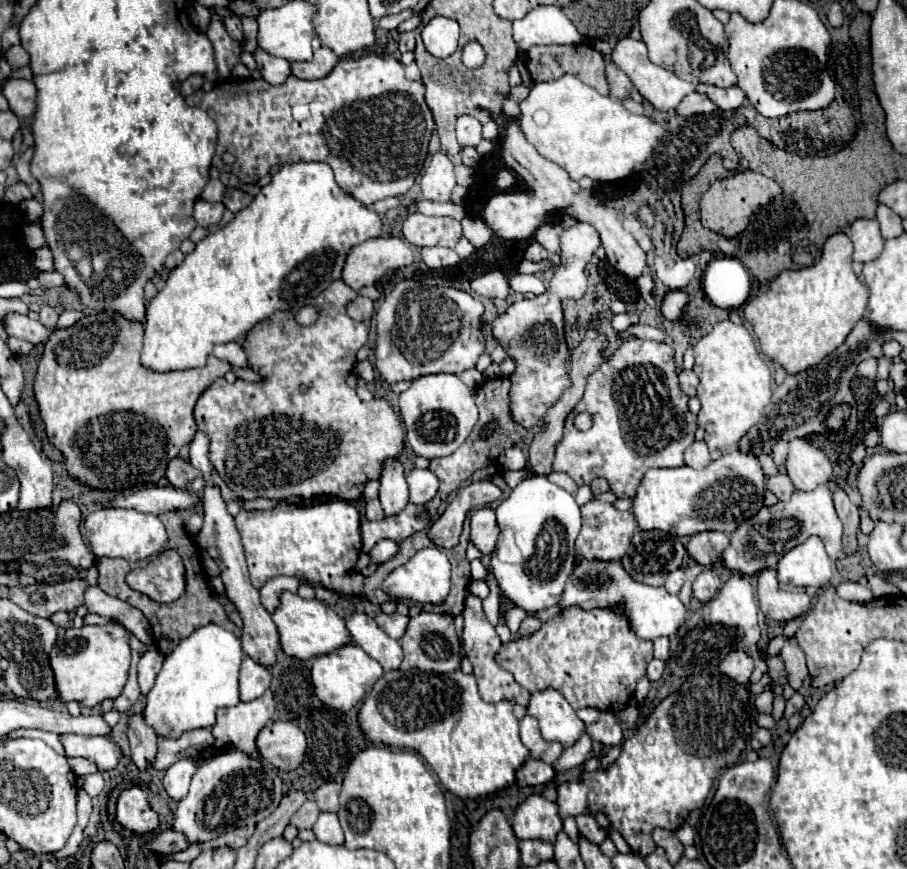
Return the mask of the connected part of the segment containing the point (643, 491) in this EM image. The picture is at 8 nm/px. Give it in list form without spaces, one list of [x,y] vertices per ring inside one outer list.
[[[741,450],[727,452],[703,470],[689,466],[649,470],[633,498],[633,514],[641,530],[663,530],[677,536],[693,536],[705,530],[731,534],[765,504],[765,472],[759,458]]]

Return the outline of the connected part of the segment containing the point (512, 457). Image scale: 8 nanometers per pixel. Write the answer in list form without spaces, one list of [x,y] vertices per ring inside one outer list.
[[[513,446],[511,450],[505,450],[499,458],[497,458],[499,466],[503,470],[517,470],[525,466],[525,454],[519,450],[519,446]]]

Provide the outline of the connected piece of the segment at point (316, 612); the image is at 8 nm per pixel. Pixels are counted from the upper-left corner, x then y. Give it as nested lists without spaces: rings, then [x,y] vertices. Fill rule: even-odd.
[[[281,592],[279,606],[275,608],[275,612],[271,616],[279,630],[281,650],[287,656],[293,656],[299,660],[309,660],[313,656],[329,654],[339,646],[351,644],[351,636],[349,636],[349,630],[345,628],[345,622],[317,598],[305,600],[293,592]]]

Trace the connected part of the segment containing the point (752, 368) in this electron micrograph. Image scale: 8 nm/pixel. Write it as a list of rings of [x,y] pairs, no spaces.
[[[731,320],[717,322],[713,326],[713,330],[693,346],[693,354],[695,354],[693,372],[697,372],[697,376],[701,380],[697,386],[697,398],[701,402],[701,410],[697,414],[699,426],[705,430],[705,442],[709,446],[709,450],[727,450],[727,448],[735,446],[749,432],[749,428],[753,424],[757,424],[757,420],[763,414],[765,404],[769,404],[769,400],[771,400],[769,366],[759,356],[755,340],[747,332],[747,328],[743,324],[733,324]]]

